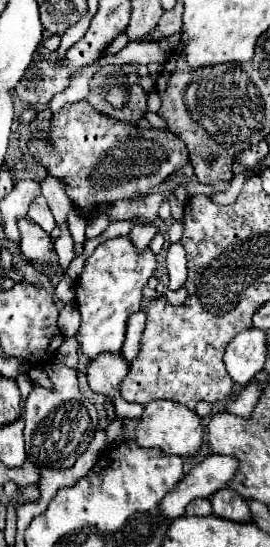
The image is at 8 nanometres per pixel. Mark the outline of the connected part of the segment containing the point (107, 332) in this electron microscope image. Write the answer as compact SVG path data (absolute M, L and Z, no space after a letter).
M127 236L103 240L97 246L97 252L85 262L85 268L75 284L75 302L81 314L81 326L75 332L75 340L79 344L79 352L89 362L103 352L121 356L127 318L141 310L143 288L155 268L155 254L149 248L139 252Z

